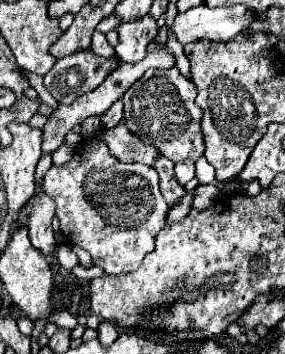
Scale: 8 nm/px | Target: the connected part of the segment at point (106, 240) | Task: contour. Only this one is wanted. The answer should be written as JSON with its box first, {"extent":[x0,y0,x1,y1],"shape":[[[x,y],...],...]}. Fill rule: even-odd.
{"extent":[43,136,169,275],"shape":[[[97,136],[83,141],[74,150],[75,152],[81,148],[79,159],[71,159],[63,167],[51,167],[43,177],[43,187],[57,205],[55,215],[61,221],[61,233],[65,235],[65,239],[89,251],[93,263],[103,267],[105,273],[121,275],[135,271],[141,265],[143,257],[153,249],[155,235],[165,227],[165,215],[169,205],[165,203],[159,191],[159,175],[153,167],[145,165],[145,169],[141,169],[139,163],[133,165],[121,163],[115,157],[111,157],[107,146],[102,144],[105,143],[99,141]]]}

